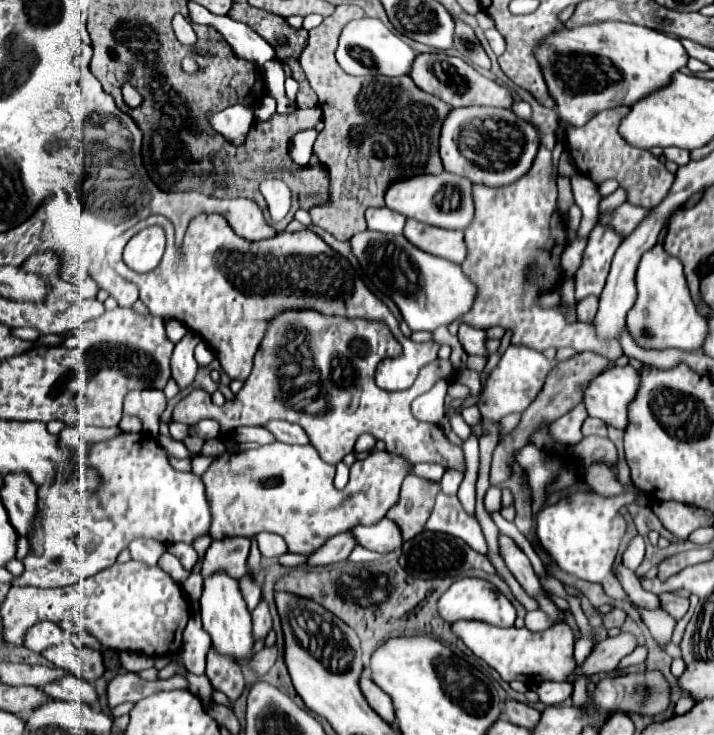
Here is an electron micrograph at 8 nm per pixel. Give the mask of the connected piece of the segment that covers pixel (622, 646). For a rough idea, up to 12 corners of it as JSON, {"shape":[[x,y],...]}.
{"shape":[[633,633],[607,637],[583,673],[611,673],[637,647]]}

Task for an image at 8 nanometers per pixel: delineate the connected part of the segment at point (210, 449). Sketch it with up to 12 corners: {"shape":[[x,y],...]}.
{"shape":[[209,439],[199,455],[221,455],[225,445],[221,439]]}

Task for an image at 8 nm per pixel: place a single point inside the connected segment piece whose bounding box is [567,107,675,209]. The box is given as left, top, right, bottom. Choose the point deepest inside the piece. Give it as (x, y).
(597, 148)

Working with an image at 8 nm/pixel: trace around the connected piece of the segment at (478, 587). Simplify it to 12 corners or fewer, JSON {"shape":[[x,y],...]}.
{"shape":[[455,581],[437,603],[447,623],[507,627],[515,607],[489,581]]}

